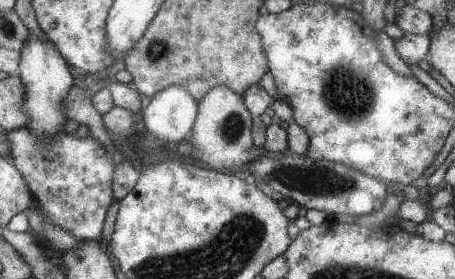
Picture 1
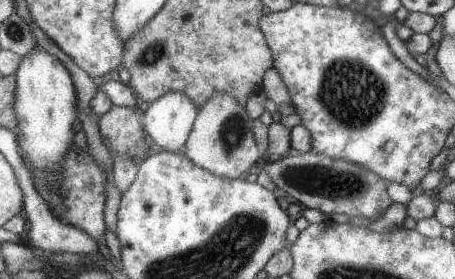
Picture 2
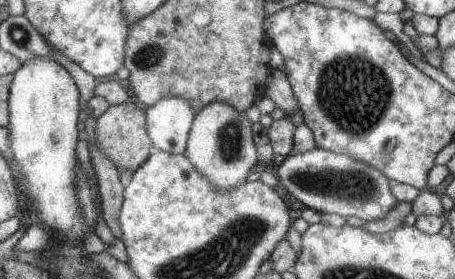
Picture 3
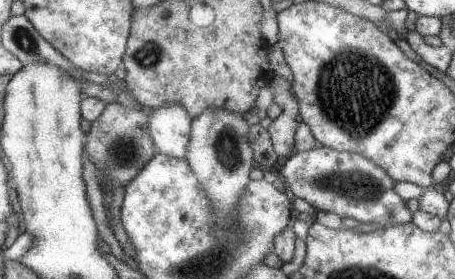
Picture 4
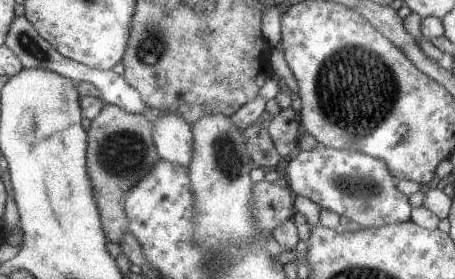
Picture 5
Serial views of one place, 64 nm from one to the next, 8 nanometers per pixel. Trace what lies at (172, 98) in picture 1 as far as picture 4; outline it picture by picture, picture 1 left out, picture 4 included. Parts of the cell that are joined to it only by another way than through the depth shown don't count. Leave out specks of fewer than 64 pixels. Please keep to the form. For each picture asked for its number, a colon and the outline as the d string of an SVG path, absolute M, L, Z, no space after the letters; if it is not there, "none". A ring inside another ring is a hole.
2: M167 92L143 112L143 130L153 146L167 154L179 154L185 148L193 120L199 108L183 92Z
3: M161 98L151 108L145 110L147 136L153 150L167 152L175 156L185 156L187 138L195 112L183 98Z
4: M163 104L149 114L149 138L155 146L155 152L185 160L189 136L191 136L191 120L179 104Z

